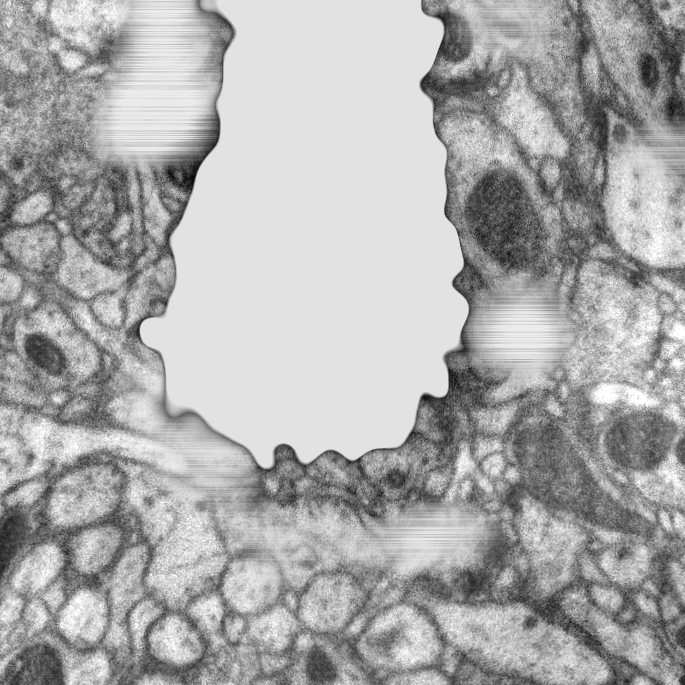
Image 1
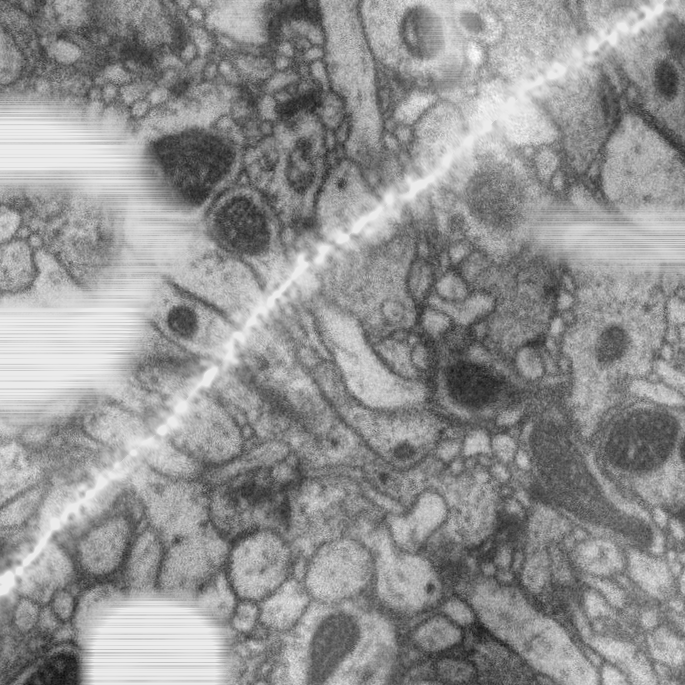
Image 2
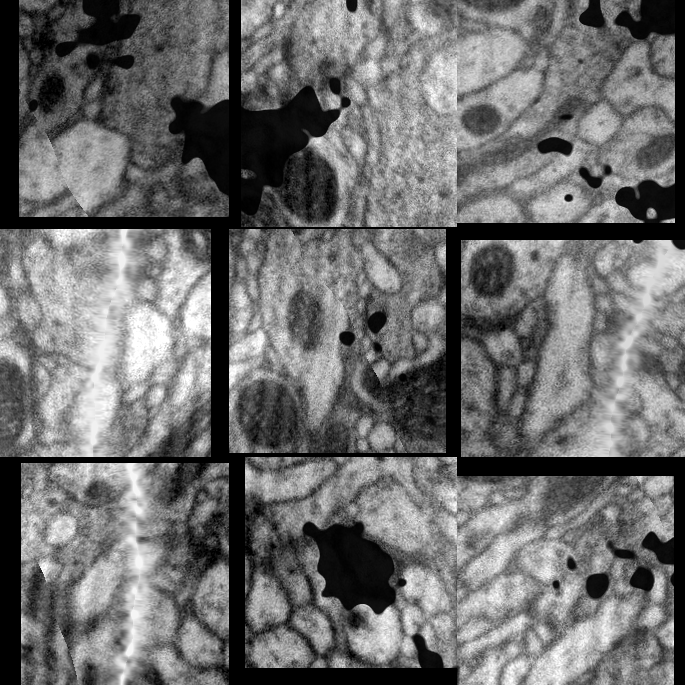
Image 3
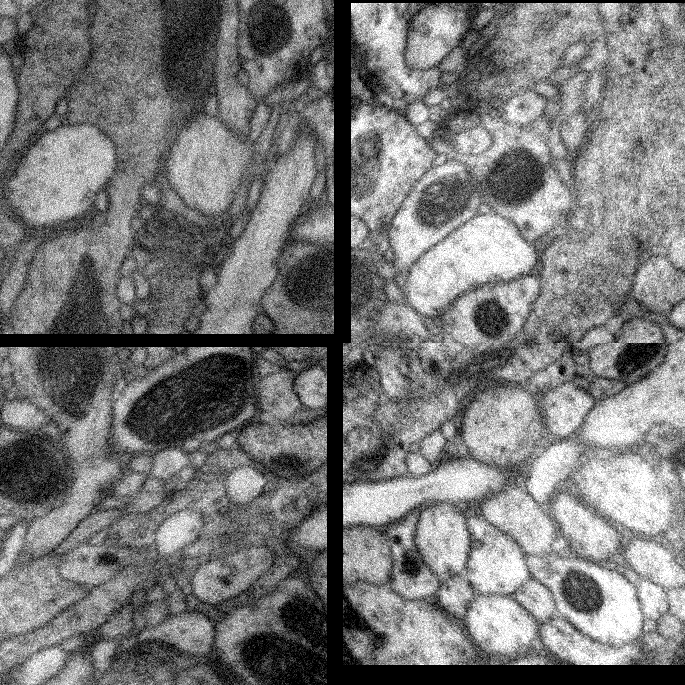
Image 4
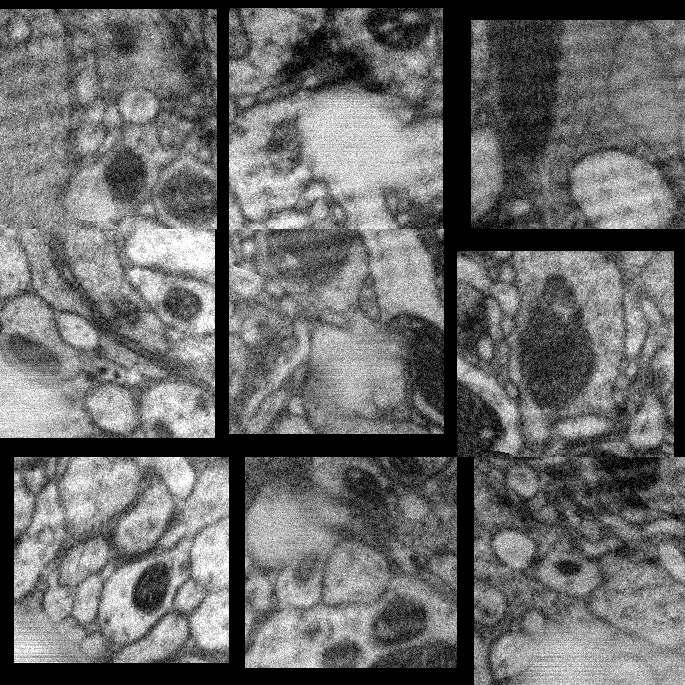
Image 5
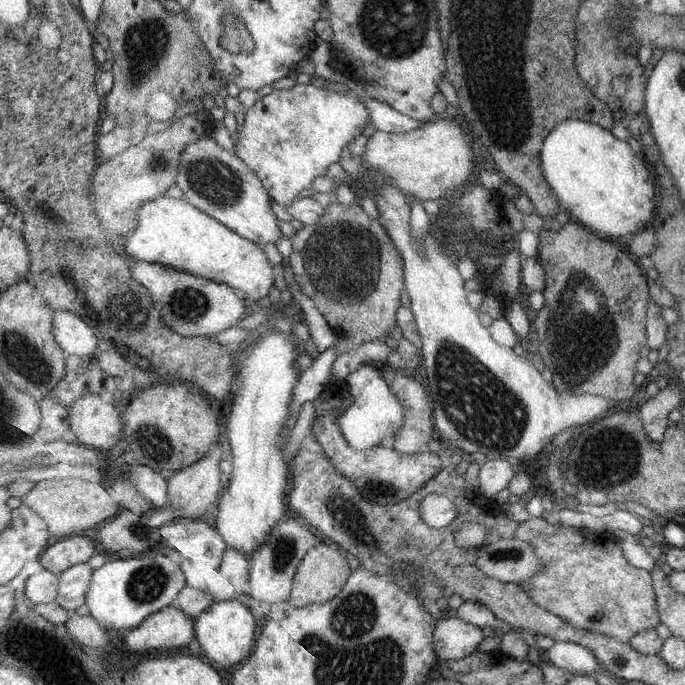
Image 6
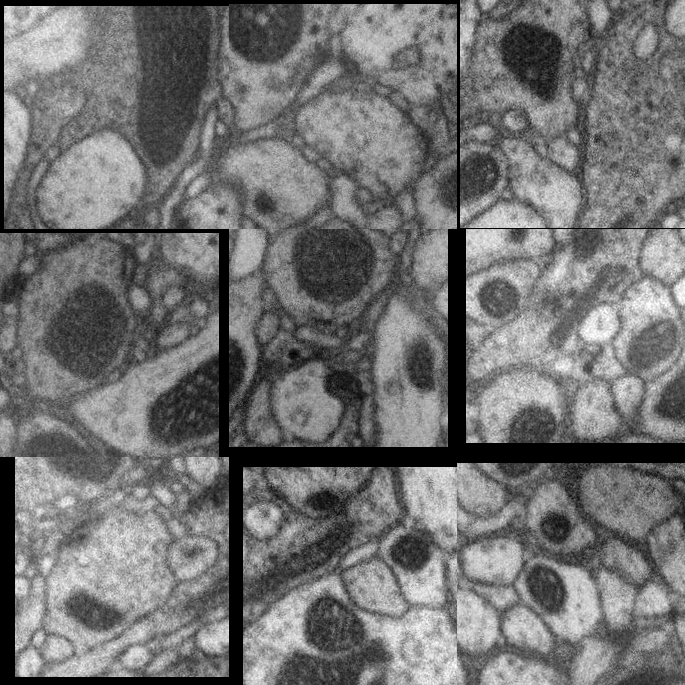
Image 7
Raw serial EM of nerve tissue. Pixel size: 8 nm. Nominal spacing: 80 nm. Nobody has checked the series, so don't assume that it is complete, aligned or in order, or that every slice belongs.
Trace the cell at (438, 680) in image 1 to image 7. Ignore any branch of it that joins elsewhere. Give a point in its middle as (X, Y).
(220, 638)

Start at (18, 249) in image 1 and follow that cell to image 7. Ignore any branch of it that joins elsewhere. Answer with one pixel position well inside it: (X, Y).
(663, 256)

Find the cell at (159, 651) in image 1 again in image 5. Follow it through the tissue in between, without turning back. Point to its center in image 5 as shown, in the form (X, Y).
(221, 623)

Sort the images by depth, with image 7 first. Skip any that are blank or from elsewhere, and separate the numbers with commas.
7, 6, 5, 4, 3, 2, 1

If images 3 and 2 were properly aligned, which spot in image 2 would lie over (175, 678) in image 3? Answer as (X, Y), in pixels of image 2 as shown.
(308, 631)

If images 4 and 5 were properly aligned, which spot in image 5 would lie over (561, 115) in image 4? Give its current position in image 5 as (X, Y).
(102, 106)

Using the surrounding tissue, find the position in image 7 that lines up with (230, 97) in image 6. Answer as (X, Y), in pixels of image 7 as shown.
(431, 105)

